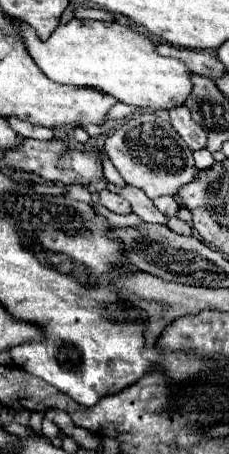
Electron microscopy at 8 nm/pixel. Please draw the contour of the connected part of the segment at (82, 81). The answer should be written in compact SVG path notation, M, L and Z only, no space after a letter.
M71 19L67 25L59 25L53 35L47 41L41 41L35 31L19 23L23 29L23 41L27 45L29 55L35 59L35 63L41 67L43 73L47 73L49 79L57 83L77 85L77 87L91 87L101 93L107 93L115 97L121 103L145 107L145 109L173 109L179 105L185 105L189 93L191 93L191 71L177 59L161 57L155 51L155 43L131 27L125 27L121 23L105 23L105 21L87 21L87 19Z

